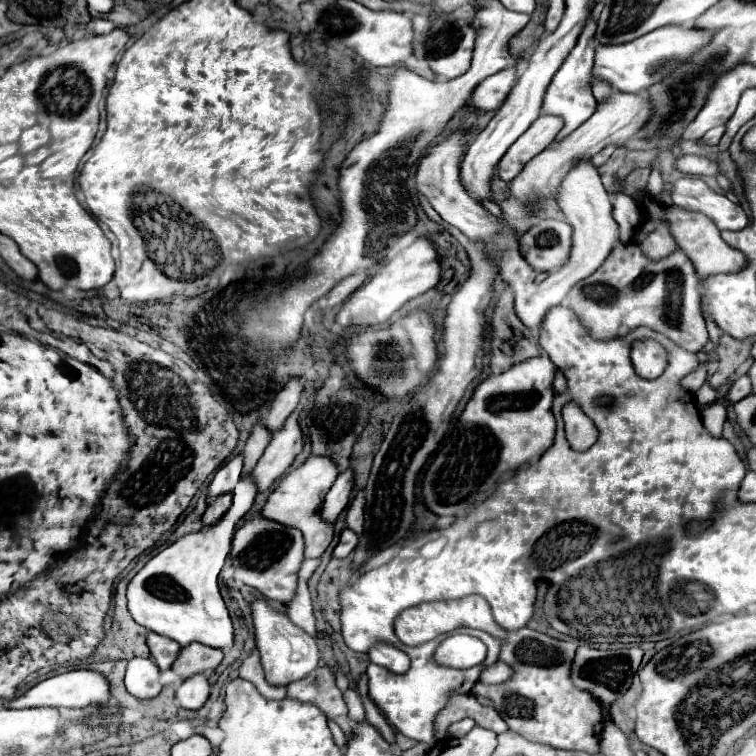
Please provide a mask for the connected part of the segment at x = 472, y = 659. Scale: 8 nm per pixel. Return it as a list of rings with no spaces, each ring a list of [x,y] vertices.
[[[452,635],[438,645],[433,659],[440,665],[468,669],[483,663],[486,652],[487,648],[480,639],[470,635]]]

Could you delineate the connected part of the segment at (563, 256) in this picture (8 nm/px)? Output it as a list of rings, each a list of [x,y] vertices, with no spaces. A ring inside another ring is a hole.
[[[556,219],[540,221],[520,239],[520,253],[536,271],[560,269],[568,261],[570,249],[572,227]]]

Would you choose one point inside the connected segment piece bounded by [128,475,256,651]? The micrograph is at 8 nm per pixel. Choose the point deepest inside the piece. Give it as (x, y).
(176, 595)

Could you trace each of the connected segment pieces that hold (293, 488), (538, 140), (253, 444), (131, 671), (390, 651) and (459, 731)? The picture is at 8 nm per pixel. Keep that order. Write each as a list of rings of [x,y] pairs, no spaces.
[[[312,455],[300,467],[296,467],[296,465],[290,467],[290,473],[286,473],[286,477],[282,477],[282,481],[278,481],[278,485],[274,487],[274,491],[270,493],[270,497],[262,509],[262,515],[266,519],[288,525],[288,527],[296,527],[302,531],[302,535],[306,537],[306,557],[308,559],[318,559],[334,537],[334,527],[330,523],[322,521],[320,511],[322,511],[322,501],[324,501],[326,493],[330,491],[332,483],[336,481],[336,477],[338,477],[338,469],[328,457]]]
[[[554,115],[538,117],[530,125],[530,129],[524,135],[520,135],[516,139],[516,143],[500,159],[500,163],[498,163],[500,177],[510,183],[532,157],[542,153],[556,139],[556,135],[560,133],[560,129],[564,125],[562,121],[564,121],[562,117],[554,117]]]
[[[258,423],[254,427],[250,439],[246,441],[244,451],[242,451],[242,457],[244,457],[244,469],[242,469],[242,473],[252,471],[256,467],[256,463],[262,457],[268,441],[270,441],[270,433],[266,433],[266,429],[262,429],[262,423]]]
[[[135,657],[132,661],[128,661],[126,689],[134,697],[154,699],[162,689],[158,665],[149,658]]]
[[[378,643],[378,645],[374,645],[368,655],[370,655],[372,663],[376,663],[376,665],[380,665],[380,667],[386,667],[388,671],[398,673],[398,675],[406,673],[408,667],[410,667],[408,655],[402,653],[402,651],[398,651],[396,647],[392,647],[392,645],[388,645],[388,643]]]
[[[462,719],[462,721],[458,721],[458,723],[452,725],[450,735],[452,735],[452,737],[462,737],[462,735],[466,735],[474,725],[476,725],[476,723],[474,723],[472,719]]]

